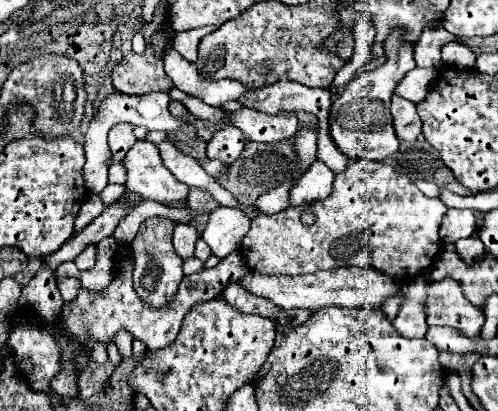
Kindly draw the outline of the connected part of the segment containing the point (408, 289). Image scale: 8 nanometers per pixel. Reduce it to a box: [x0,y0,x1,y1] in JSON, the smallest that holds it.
[391,278,427,338]

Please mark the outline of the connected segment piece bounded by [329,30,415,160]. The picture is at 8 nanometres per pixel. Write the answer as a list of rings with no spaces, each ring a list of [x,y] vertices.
[[[393,30],[389,34],[389,40],[385,42],[385,50],[387,50],[385,64],[381,68],[363,69],[358,72],[331,106],[329,134],[335,146],[351,160],[357,160],[357,158],[385,160],[387,156],[395,154],[399,148],[399,138],[395,136],[395,130],[393,130],[393,116],[389,112],[389,104],[399,80],[409,70],[415,68],[413,46],[401,42],[399,40],[401,34],[403,34],[401,30]]]

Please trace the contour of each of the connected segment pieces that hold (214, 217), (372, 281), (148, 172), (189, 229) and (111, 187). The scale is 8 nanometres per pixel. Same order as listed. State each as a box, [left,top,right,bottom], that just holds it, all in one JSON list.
[[203,206,251,260],[239,268,397,310],[125,142,189,204],[172,223,198,260],[99,184,123,206]]

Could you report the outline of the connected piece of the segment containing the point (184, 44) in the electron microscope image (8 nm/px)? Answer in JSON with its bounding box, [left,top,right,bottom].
[173,26,215,60]

